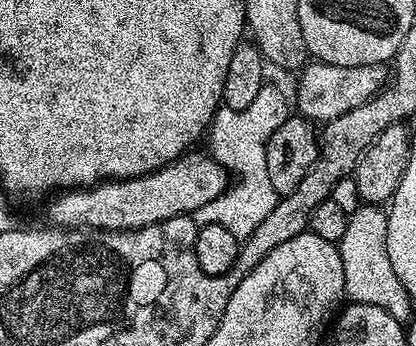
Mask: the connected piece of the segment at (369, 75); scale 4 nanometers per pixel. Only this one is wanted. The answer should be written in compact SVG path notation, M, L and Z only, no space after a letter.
M312 61L299 72L298 78L295 110L313 123L323 125L334 117L342 117L342 113L350 113L350 109L358 109L358 105L384 90L390 79L390 71L387 66L378 63L347 67Z

